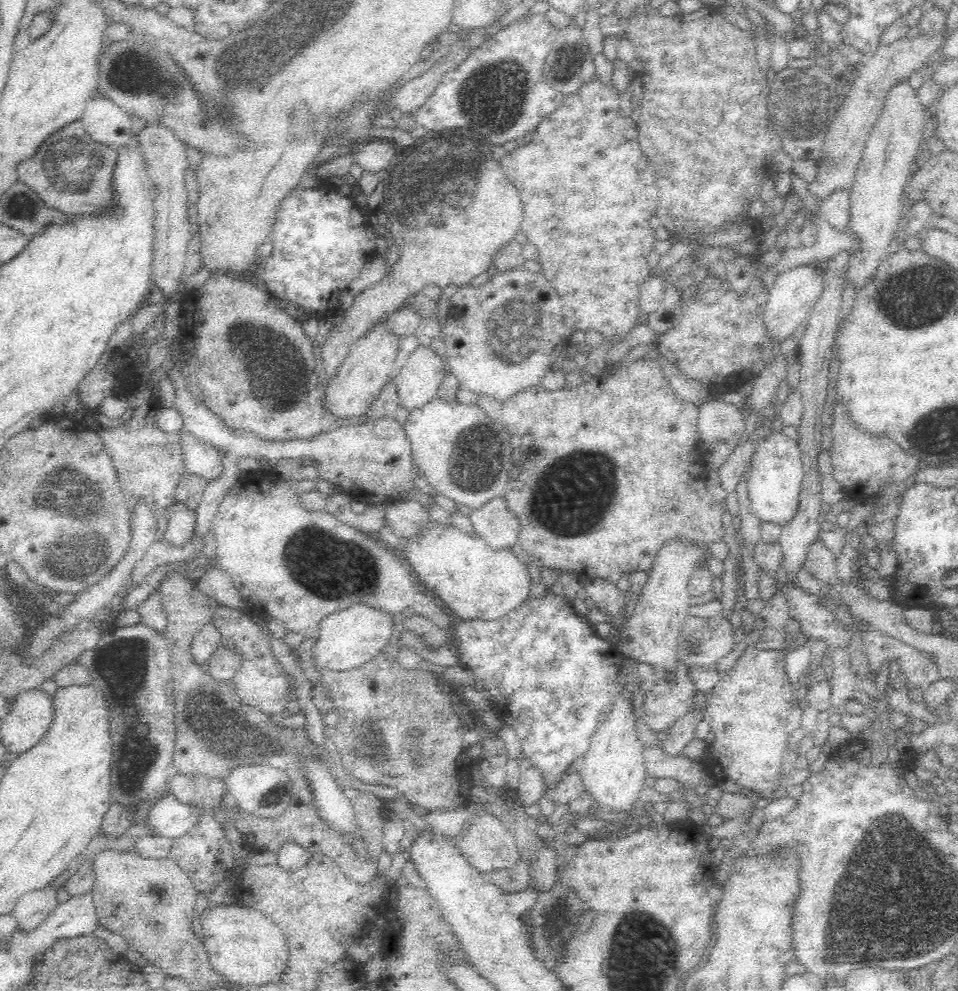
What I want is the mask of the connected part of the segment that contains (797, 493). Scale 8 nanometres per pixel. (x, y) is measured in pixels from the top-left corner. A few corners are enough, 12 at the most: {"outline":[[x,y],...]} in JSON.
{"outline":[[772,432],[747,490],[762,522],[794,520],[803,492],[798,442]]}

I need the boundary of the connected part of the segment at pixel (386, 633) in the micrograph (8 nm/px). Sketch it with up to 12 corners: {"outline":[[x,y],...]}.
{"outline":[[352,604],[324,618],[314,656],[350,670],[383,654],[394,614]]}

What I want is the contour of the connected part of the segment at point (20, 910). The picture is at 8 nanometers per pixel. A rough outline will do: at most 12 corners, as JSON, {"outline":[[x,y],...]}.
{"outline":[[56,886],[30,892],[11,914],[20,934],[32,934],[56,907]]}

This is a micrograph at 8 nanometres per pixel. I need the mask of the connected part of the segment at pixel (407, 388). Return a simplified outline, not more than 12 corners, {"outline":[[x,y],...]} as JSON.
{"outline":[[431,345],[416,347],[396,372],[402,406],[437,398],[446,360]]}

